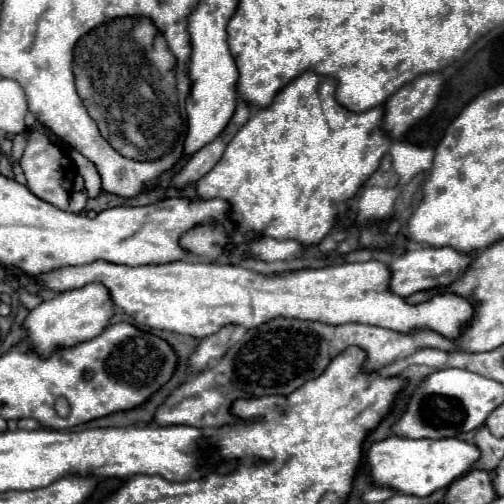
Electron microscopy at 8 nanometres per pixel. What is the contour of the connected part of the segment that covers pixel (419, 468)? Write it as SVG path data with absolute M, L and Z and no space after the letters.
M390 436L382 442L374 442L368 450L368 462L372 468L372 480L376 484L390 486L402 494L430 496L440 488L448 488L450 482L466 474L480 460L480 448L458 438L440 440L412 440L402 436Z

